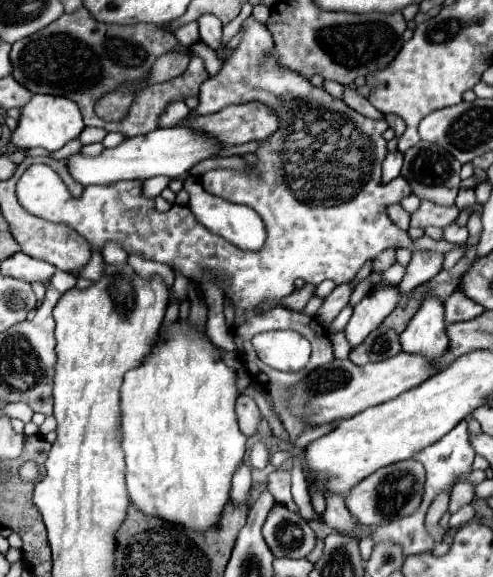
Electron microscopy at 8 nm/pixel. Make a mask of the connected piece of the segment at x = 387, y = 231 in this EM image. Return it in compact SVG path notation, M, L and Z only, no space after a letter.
M247 17L241 23L241 43L231 53L227 61L223 61L223 67L215 77L209 77L201 89L199 89L199 105L197 109L191 109L185 119L193 119L199 115L217 113L219 109L227 105L247 103L247 101L261 101L273 107L279 113L281 127L277 133L271 135L271 139L263 141L263 147L257 149L257 165L253 169L257 175L245 175L245 173L227 173L227 171L207 171L201 181L205 181L205 189L213 195L219 195L231 203L247 205L259 213L259 217L265 223L267 239L265 245L257 251L243 251L239 247L233 247L225 239L219 239L215 233L207 231L193 215L189 207L173 205L171 211L159 213L155 211L153 199L145 197L142 191L143 181L123 181L123 183L109 183L109 185L89 185L83 193L83 197L73 199L67 191L65 183L57 173L47 165L31 165L21 179L17 181L17 197L19 203L33 215L49 219L53 223L65 223L77 233L81 233L93 251L103 249L107 241L117 241L123 245L125 253L131 255L143 255L149 261L167 263L173 271L181 273L189 281L205 281L211 279L235 305L241 309L241 323L247 321L255 313L255 307L265 299L281 299L291 295L295 291L295 279L303 279L305 283L319 285L325 279L331 279L335 285L349 283L359 269L365 265L365 261L375 261L375 257L385 249L409 249L415 251L435 251L435 253L449 253L457 249L457 243L449 241L435 241L427 235L423 235L416 241L409 237L409 233L395 227L395 223L385 215L385 205L399 203L403 197L411 193L411 185L401 175L389 183L381 181L381 163L387 155L387 141L383 139L383 131L387 129L387 121L373 121L351 107L347 103L333 99L325 89L313 87L305 77L285 71L277 65L277 61L269 55L273 49L271 33L263 23L259 23L255 17Z

